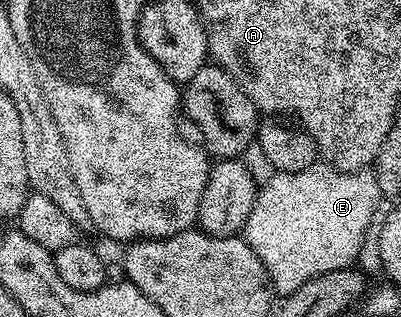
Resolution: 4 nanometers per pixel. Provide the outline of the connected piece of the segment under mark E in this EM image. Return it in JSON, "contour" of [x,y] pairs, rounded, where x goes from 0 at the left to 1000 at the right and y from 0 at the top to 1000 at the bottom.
{"contour":[[[793,517],[776,530],[756,530],[756,543],[681,543],[673,552],[643,596],[606,748],[656,823],[688,924],[701,934],[723,927],[791,868],[878,842],[913,744],[928,729],[925,707],[945,637],[955,631],[938,546],[928,533],[838,536],[833,524]]]}

